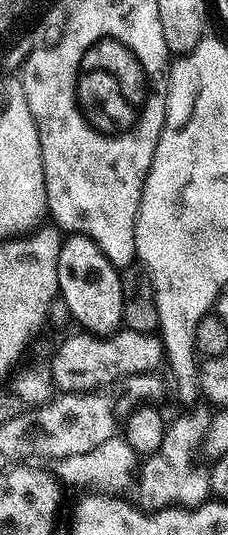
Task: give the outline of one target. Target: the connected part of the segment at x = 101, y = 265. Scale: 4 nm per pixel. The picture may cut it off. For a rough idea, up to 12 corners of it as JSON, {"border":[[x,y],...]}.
{"border":[[69,234],[58,288],[74,323],[97,336],[121,329],[121,271]]}

